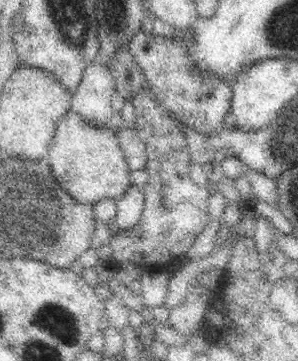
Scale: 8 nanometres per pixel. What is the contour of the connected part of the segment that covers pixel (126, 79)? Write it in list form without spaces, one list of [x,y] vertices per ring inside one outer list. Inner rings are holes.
[[[126,46],[116,54],[109,70],[113,75],[116,91],[126,100],[134,97],[146,82],[141,67]]]

